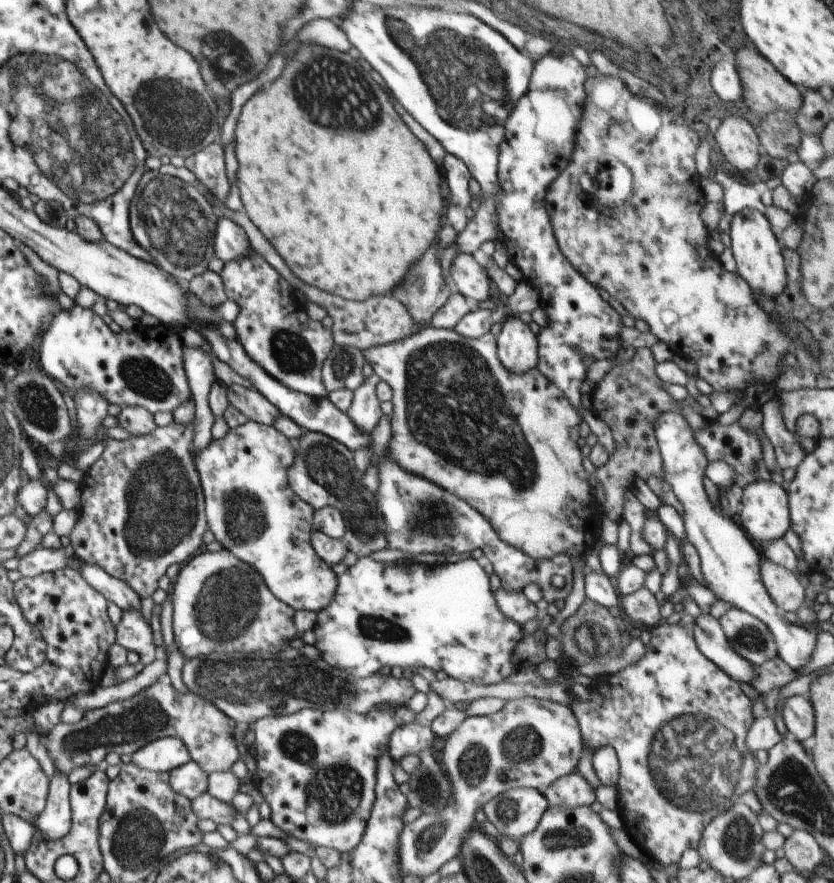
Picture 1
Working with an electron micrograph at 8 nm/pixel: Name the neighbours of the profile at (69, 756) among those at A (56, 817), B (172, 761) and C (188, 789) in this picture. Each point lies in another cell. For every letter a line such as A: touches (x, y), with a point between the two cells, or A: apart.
A: touches (62, 773)
B: touches (164, 737)
C: touches (199, 767)

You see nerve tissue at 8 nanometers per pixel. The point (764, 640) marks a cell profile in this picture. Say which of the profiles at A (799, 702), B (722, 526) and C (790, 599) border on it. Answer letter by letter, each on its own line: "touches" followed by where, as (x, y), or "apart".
A: apart
B: touches (761, 623)
C: apart

